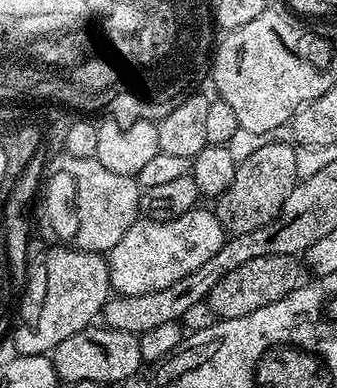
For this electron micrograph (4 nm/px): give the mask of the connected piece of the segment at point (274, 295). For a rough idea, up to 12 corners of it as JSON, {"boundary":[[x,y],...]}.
{"boundary":[[271,254],[231,270],[209,295],[230,320],[307,283],[298,257]]}

